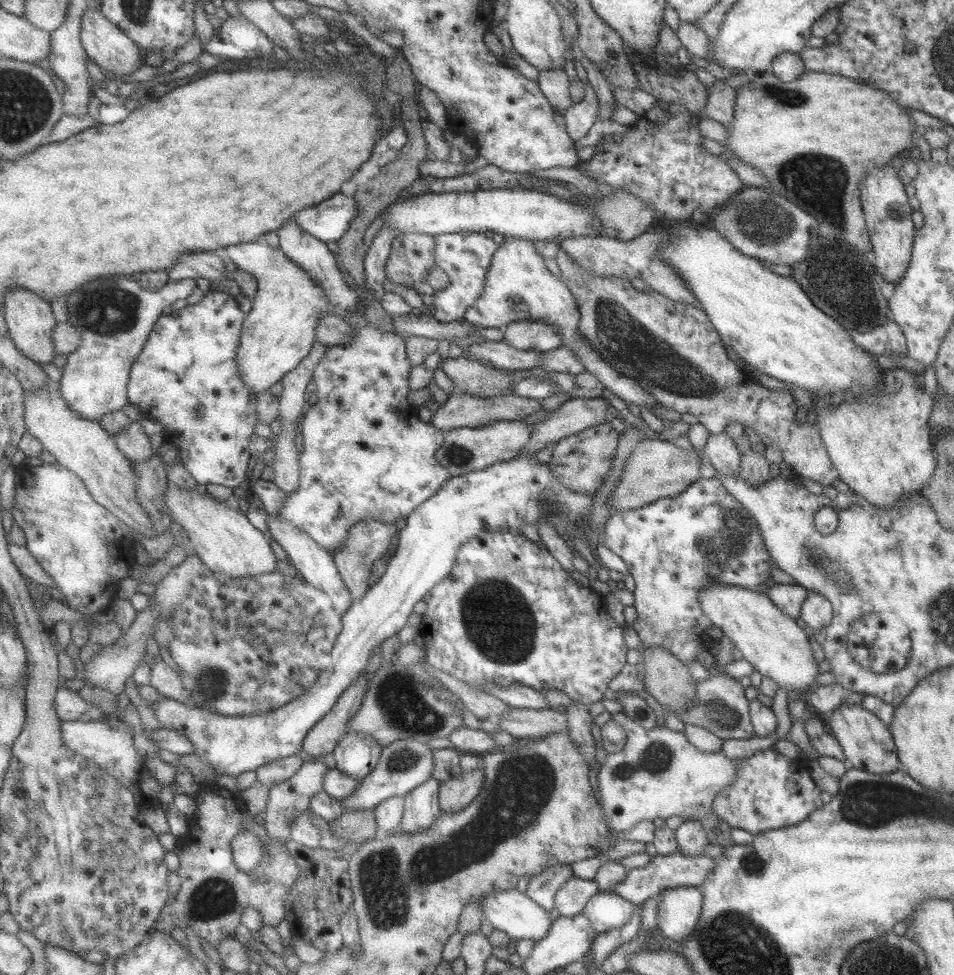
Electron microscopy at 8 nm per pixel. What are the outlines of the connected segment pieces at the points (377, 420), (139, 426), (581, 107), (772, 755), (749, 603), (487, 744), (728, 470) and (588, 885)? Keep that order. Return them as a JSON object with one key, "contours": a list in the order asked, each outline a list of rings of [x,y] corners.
{"contours":[[[[296,219],[287,222],[278,230],[278,234],[283,252],[292,261],[301,264],[301,268],[305,268],[319,284],[323,284],[332,312],[342,316],[356,331],[352,342],[346,346],[329,347],[327,355],[314,371],[318,401],[302,419],[299,418],[301,426],[298,426],[303,436],[301,487],[297,493],[287,495],[285,505],[277,513],[277,518],[287,520],[289,524],[309,533],[317,544],[335,554],[339,548],[343,548],[345,540],[349,538],[349,530],[355,524],[367,518],[375,518],[383,524],[395,524],[399,518],[408,518],[453,478],[453,474],[441,466],[436,456],[446,440],[447,432],[436,428],[429,420],[423,420],[421,410],[409,402],[413,364],[407,352],[407,338],[371,326],[365,314],[356,314],[360,306],[360,294],[347,284],[338,257],[329,250],[326,242],[305,232]]],[[[142,418],[138,421],[131,421],[128,428],[121,430],[116,435],[116,444],[121,451],[125,453],[125,456],[129,457],[131,462],[133,461],[145,461],[149,457],[153,457],[152,441],[145,433],[143,427]]],[[[585,79],[581,82],[583,83],[585,96],[581,102],[577,102],[577,104],[567,109],[566,116],[568,131],[574,141],[583,138],[587,134],[589,122],[596,118],[599,110],[599,103],[591,84]]],[[[772,748],[742,758],[734,782],[714,796],[712,812],[729,828],[747,830],[753,835],[801,823],[822,806],[820,791],[808,775],[809,764],[805,756],[787,759]]],[[[717,583],[703,587],[697,602],[709,622],[731,640],[742,658],[761,676],[768,676],[786,692],[795,690],[800,697],[817,685],[817,663],[808,636],[791,617],[773,605],[765,591],[749,591]]],[[[465,726],[457,728],[453,734],[448,736],[453,748],[463,753],[475,753],[480,756],[491,753],[493,750],[500,749],[495,743],[492,732],[478,730]]],[[[725,432],[710,435],[702,453],[707,456],[715,472],[721,475],[738,474],[741,456],[733,440]]],[[[574,875],[561,887],[561,890],[557,891],[556,909],[561,916],[574,918],[582,913],[587,900],[597,891],[598,886],[595,881],[583,880]]]]}

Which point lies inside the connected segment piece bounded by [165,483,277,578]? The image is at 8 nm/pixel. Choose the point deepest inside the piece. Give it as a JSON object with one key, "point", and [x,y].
{"point":[221,534]}

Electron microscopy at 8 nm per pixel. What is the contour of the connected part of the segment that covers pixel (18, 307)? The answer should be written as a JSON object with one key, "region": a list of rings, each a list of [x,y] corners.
{"region":[[[13,287],[12,292],[6,296],[3,314],[8,323],[9,336],[17,348],[35,363],[52,364],[53,358],[57,355],[53,334],[59,323],[55,320],[55,312],[50,302],[25,287]]]}

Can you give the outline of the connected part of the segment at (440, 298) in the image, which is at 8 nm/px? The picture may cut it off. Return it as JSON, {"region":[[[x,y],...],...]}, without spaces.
{"region":[[[480,232],[435,235],[435,240],[437,240],[437,265],[451,276],[451,283],[447,286],[447,290],[443,290],[443,294],[435,294],[437,308],[432,314],[437,316],[440,322],[445,323],[465,320],[468,311],[484,295],[488,272],[500,244]]]}

